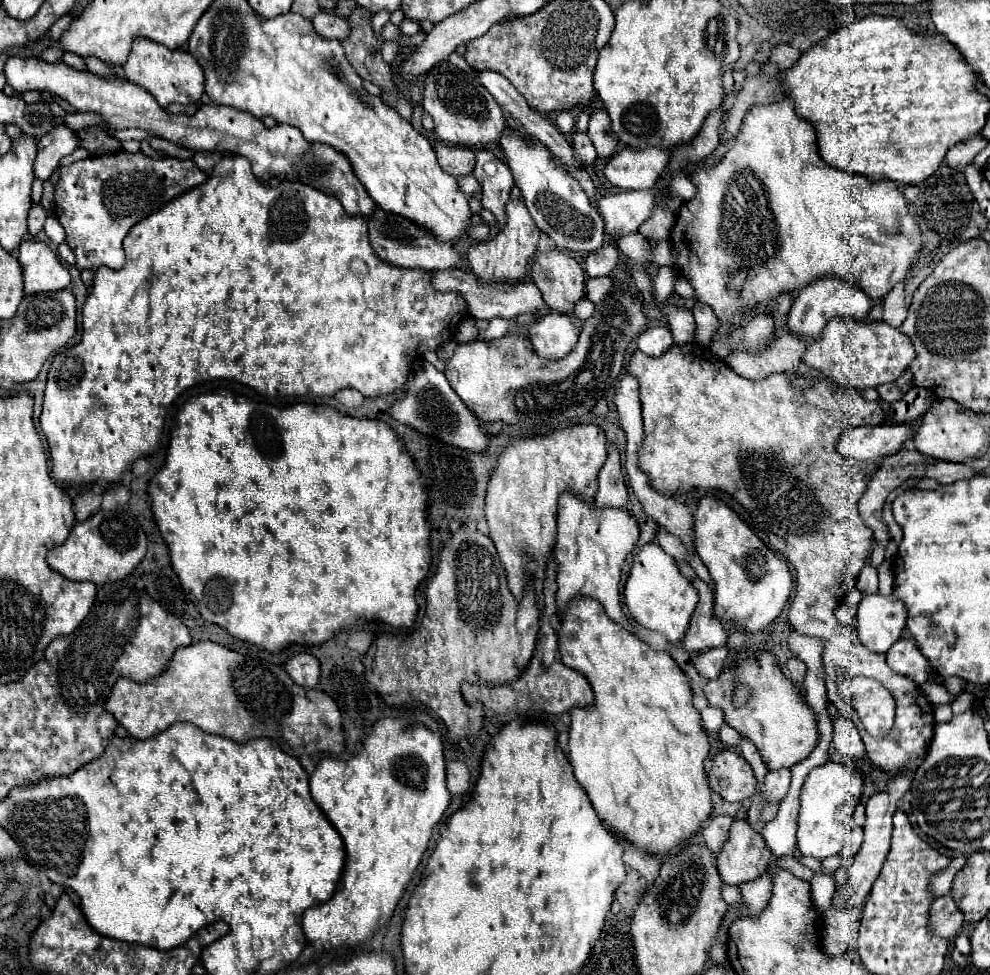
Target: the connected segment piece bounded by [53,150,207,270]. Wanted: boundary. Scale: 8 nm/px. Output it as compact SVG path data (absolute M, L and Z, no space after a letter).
M125 150L59 166L53 214L65 228L65 242L75 252L75 266L79 270L97 270L99 266L119 270L125 264L121 242L129 228L183 194L185 188L195 188L205 180L207 174L193 160L155 160L143 152L131 154Z

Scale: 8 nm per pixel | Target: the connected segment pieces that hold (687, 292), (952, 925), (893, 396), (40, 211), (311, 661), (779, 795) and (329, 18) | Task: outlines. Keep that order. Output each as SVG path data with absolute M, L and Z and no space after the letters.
M679 276L679 278L677 278L677 282L675 282L675 292L677 292L679 296L687 296L687 298L693 298L693 296L695 296L693 286L691 286L691 284L689 284L689 280L687 280L687 278L683 278L683 276Z
M945 894L939 896L933 906L931 906L931 928L935 930L935 934L953 940L961 928L965 924L965 914L957 908L953 894Z
M881 384L881 386L877 388L877 392L879 392L879 396L881 396L885 402L895 402L895 400L901 398L901 392L897 390L895 384Z
M31 204L31 210L29 210L29 232L35 236L43 230L43 224L45 224L45 218L47 218L47 210L41 206L41 204Z
M299 652L291 656L283 668L293 682L301 684L303 688L315 688L319 682L319 660L313 654Z
M775 770L775 772L769 772L765 776L765 782L763 786L759 788L759 794L763 798L765 804L771 804L771 802L781 802L789 790L789 784L791 784L791 772L789 770Z
M319 12L313 20L313 28L321 38L345 38L349 34L349 24L337 16L337 14L329 14L329 12Z

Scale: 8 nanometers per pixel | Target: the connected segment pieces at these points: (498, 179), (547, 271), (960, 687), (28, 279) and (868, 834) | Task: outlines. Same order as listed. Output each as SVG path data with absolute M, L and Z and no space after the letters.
M479 150L473 176L481 184L483 208L493 212L493 216L499 222L499 228L503 228L505 204L513 188L513 174L509 166L503 160L499 160L491 150Z
M559 248L537 252L531 260L531 276L537 288L543 292L545 302L561 314L571 314L575 302L585 296L585 272L581 264L573 256L561 252Z
M953 676L953 678L947 678L947 680L945 680L945 688L947 688L947 692L951 694L951 698L957 698L961 692L967 690L967 682Z
M27 238L21 242L17 258L23 268L25 294L63 290L69 286L69 272L45 242Z
M895 776L885 792L873 794L867 800L867 806L865 806L867 808L867 818L865 818L865 826L863 826L865 838L863 838L859 854L855 856L855 860L853 860L853 864L849 868L847 884L841 886L835 892L835 896L831 898L833 908L863 908L863 902L867 900L867 896L871 892L871 886L873 886L875 878L879 876L879 872L881 872L881 868L885 864L885 858L889 854L889 848L891 848L891 834L893 834L891 820L893 820L893 814L897 810L897 800L905 794L909 784L911 784L911 776Z

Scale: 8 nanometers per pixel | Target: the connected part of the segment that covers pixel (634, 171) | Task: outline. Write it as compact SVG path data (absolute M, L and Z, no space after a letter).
M649 146L645 150L625 148L607 162L605 178L621 190L651 188L667 170L669 160L671 150L665 146Z

